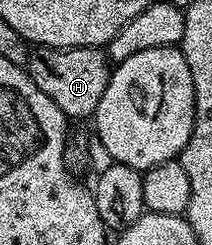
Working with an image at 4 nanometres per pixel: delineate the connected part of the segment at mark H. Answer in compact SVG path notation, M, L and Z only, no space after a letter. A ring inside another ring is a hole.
M35 46L25 69L33 84L37 84L37 88L41 88L68 119L75 120L90 119L94 115L97 104L101 104L101 96L105 96L113 66L106 53L97 46Z

